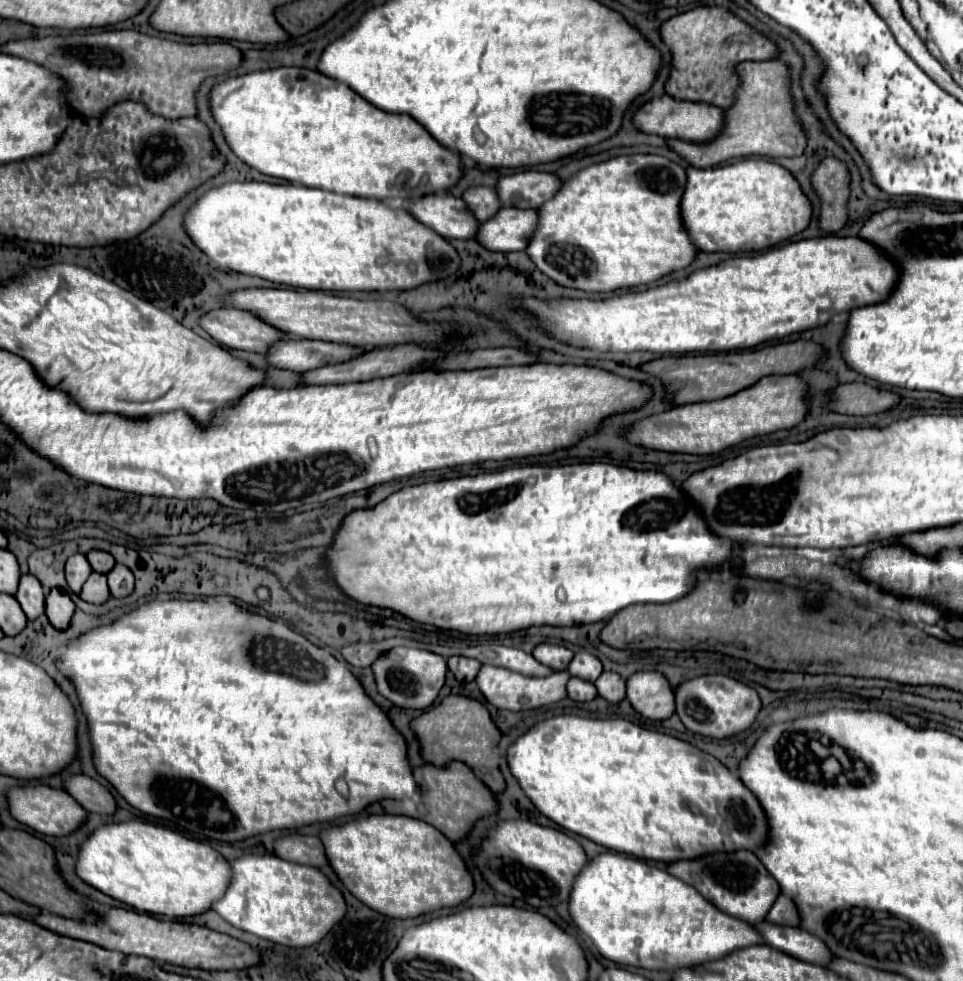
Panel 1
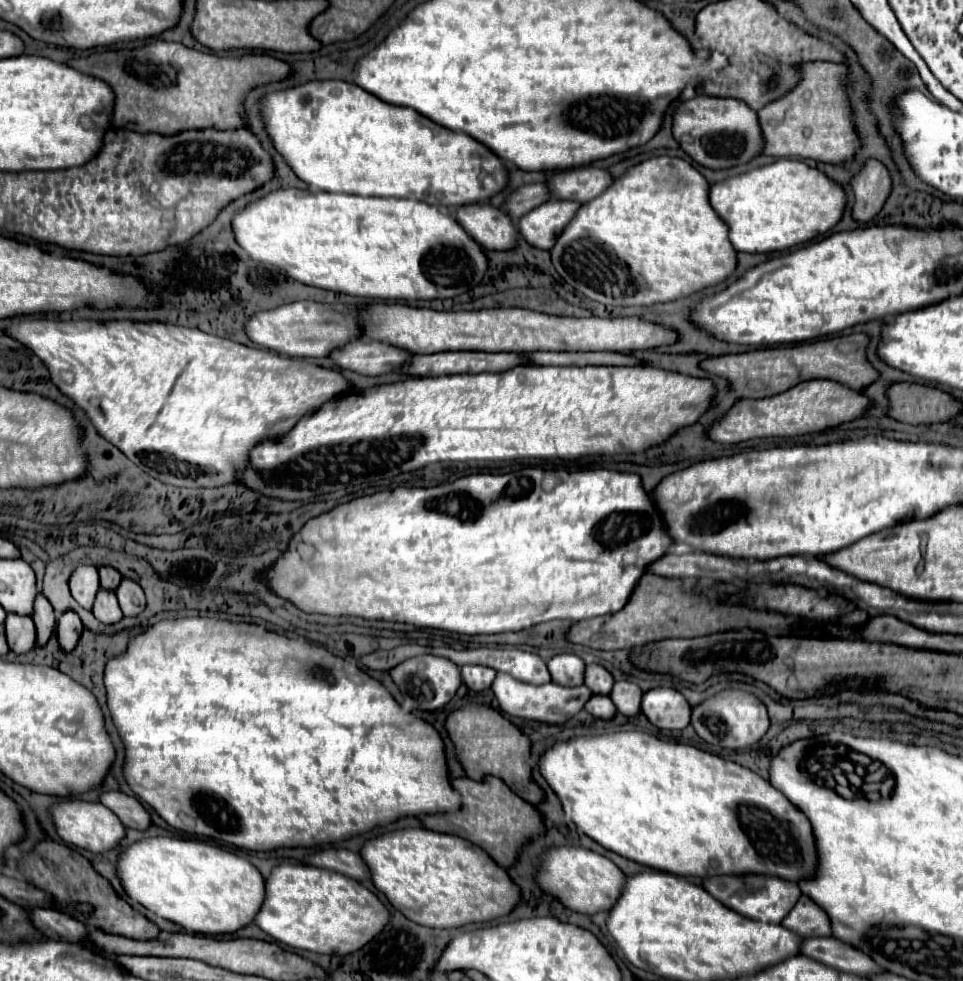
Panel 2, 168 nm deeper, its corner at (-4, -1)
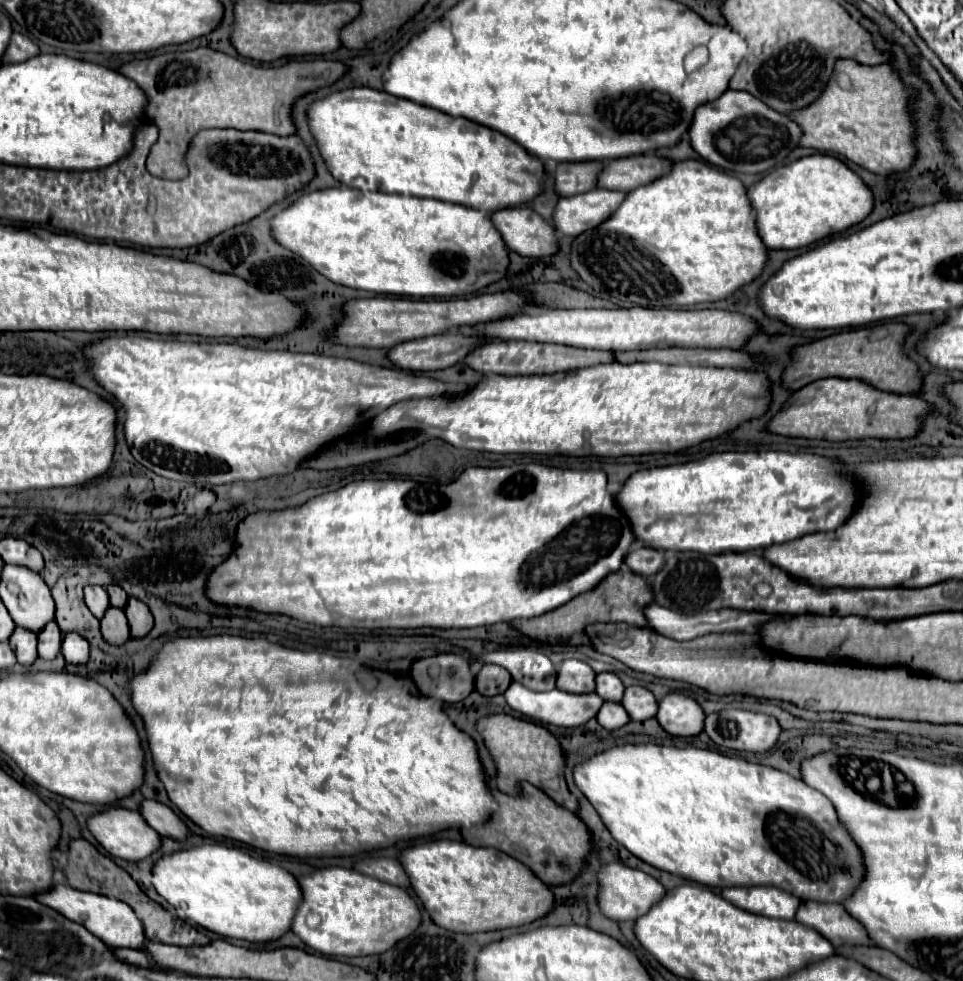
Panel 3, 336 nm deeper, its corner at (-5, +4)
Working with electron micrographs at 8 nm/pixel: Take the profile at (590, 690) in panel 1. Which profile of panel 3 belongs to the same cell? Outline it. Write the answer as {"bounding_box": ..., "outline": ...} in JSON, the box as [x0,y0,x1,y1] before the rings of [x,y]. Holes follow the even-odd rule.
{"bounding_box":[597,701,629,731],"outline":[[[605,701],[597,713],[597,721],[601,727],[613,731],[613,729],[619,729],[623,727],[627,721],[629,721],[629,715],[627,711],[623,709],[621,703],[613,703],[613,701]]]}

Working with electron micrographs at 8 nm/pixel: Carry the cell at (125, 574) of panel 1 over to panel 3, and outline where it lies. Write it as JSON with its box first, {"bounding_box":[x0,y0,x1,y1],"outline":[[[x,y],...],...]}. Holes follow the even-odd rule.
{"bounding_box":[125,597,153,637],"outline":[[[129,597],[127,605],[125,605],[125,615],[129,619],[129,627],[131,627],[133,637],[143,637],[151,631],[153,615],[143,601],[139,601],[135,597]]]}

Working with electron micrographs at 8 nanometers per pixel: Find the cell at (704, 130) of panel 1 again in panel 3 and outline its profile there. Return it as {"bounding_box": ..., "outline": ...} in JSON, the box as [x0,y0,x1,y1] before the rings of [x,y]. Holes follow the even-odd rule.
{"bounding_box":[689,91,799,173],"outline":[[[725,91],[719,99],[695,109],[689,127],[691,147],[711,165],[733,173],[763,173],[783,163],[787,153],[797,147],[799,125],[763,105],[747,91]]]}

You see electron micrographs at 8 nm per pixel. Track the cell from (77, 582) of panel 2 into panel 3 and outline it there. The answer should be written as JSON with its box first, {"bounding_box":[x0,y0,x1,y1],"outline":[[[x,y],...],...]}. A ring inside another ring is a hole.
{"bounding_box":[83,585,109,617],"outline":[[[87,585],[83,589],[85,593],[85,605],[91,609],[91,613],[95,617],[101,617],[105,613],[105,609],[109,607],[109,597],[107,597],[107,591],[99,585]]]}

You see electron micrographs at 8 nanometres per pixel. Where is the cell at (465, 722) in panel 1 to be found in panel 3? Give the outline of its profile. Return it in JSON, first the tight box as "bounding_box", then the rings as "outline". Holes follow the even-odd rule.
{"bounding_box":[477,715,577,811],"outline":[[[487,715],[477,721],[477,731],[483,737],[485,747],[491,753],[493,763],[497,765],[497,789],[503,793],[515,793],[519,789],[519,781],[529,781],[543,793],[547,793],[557,805],[561,805],[567,811],[577,809],[577,801],[569,793],[569,789],[563,787],[563,755],[557,739],[541,725],[533,721],[523,721],[511,715]]]}

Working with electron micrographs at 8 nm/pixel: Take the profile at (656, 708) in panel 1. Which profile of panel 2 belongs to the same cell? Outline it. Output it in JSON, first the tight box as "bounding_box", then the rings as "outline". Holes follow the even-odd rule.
{"bounding_box":[642,688,690,730],"outline":[[[654,688],[644,694],[642,712],[662,730],[684,730],[690,724],[690,704],[674,688]]]}

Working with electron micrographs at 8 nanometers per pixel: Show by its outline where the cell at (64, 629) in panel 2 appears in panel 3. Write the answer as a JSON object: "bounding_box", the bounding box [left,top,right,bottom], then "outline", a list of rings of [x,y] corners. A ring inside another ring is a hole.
{"bounding_box":[61,633,89,663],"outline":[[[65,633],[61,641],[61,653],[69,663],[85,663],[89,657],[89,643],[79,633]]]}

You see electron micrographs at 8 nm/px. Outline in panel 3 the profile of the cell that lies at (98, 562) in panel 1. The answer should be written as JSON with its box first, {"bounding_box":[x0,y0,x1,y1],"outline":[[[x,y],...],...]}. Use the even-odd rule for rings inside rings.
{"bounding_box":[107,585,127,607],"outline":[[[107,585],[107,593],[109,593],[109,599],[111,599],[113,607],[125,607],[127,593],[119,585]]]}

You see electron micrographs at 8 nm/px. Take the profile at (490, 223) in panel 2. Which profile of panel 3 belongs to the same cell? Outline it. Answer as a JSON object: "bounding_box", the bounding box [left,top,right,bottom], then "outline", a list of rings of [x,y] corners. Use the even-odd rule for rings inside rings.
{"bounding_box":[491,207,557,257],"outline":[[[507,207],[507,209],[497,209],[491,213],[491,223],[495,229],[501,233],[505,245],[525,257],[545,257],[553,255],[557,251],[557,239],[555,239],[555,229],[551,229],[549,221],[543,221],[535,211],[527,207]]]}

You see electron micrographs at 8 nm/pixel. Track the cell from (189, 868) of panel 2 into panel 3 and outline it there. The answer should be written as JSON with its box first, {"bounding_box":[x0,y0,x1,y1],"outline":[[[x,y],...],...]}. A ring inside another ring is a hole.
{"bounding_box":[151,845,299,943],"outline":[[[195,845],[163,855],[151,869],[155,891],[177,911],[177,917],[201,925],[221,937],[263,943],[289,931],[299,887],[283,867],[253,859],[235,847]]]}

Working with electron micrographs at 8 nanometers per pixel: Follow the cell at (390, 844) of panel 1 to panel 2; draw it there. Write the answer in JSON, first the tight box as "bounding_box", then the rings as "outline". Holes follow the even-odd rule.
{"bounding_box":[362,828,522,928],"outline":[[[420,828],[396,830],[368,840],[362,858],[372,872],[374,886],[386,894],[390,904],[428,928],[460,928],[496,920],[510,914],[522,896],[506,870],[480,846],[450,834]]]}

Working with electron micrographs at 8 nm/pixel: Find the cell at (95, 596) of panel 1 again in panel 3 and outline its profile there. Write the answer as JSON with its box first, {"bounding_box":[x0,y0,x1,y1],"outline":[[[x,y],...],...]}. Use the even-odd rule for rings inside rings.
{"bounding_box":[101,607,129,645],"outline":[[[109,607],[101,617],[101,633],[113,645],[125,643],[129,639],[129,625],[125,611],[119,607]]]}

